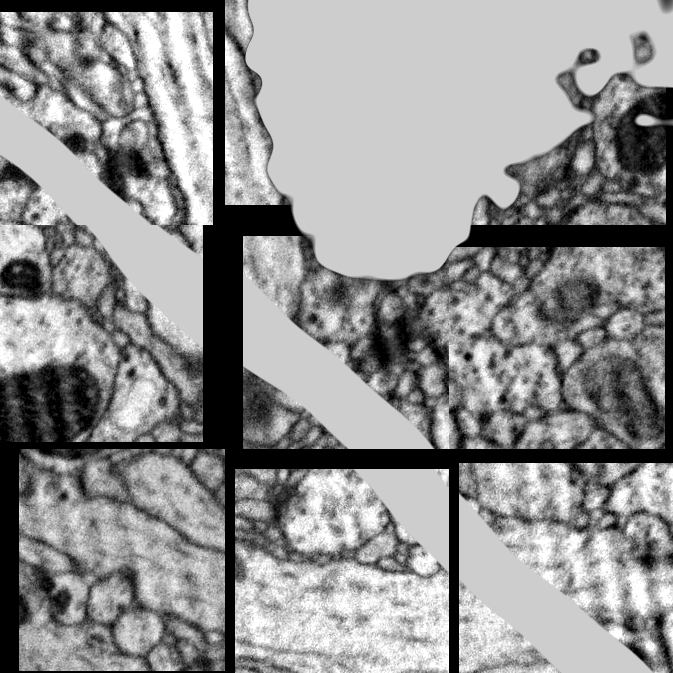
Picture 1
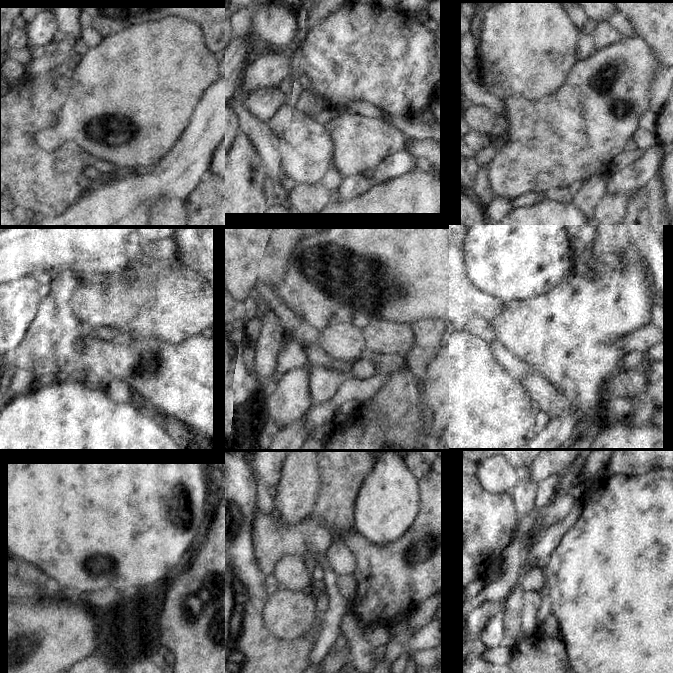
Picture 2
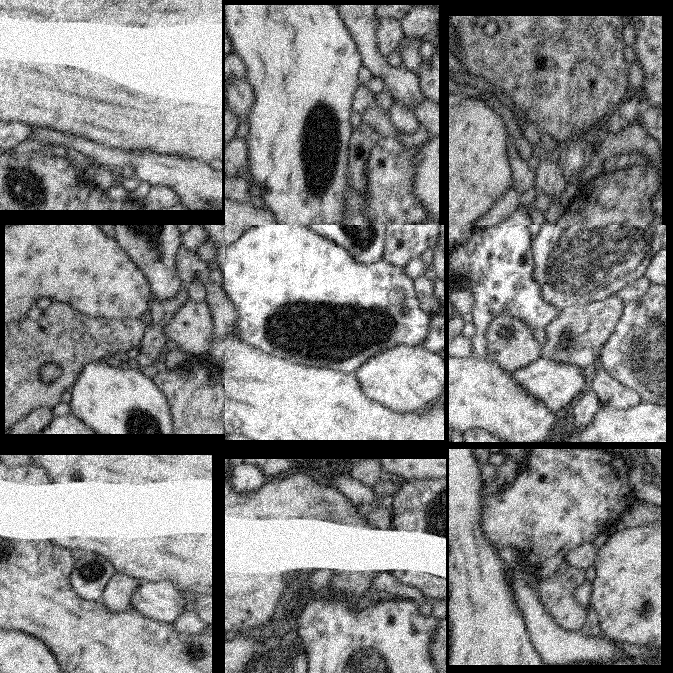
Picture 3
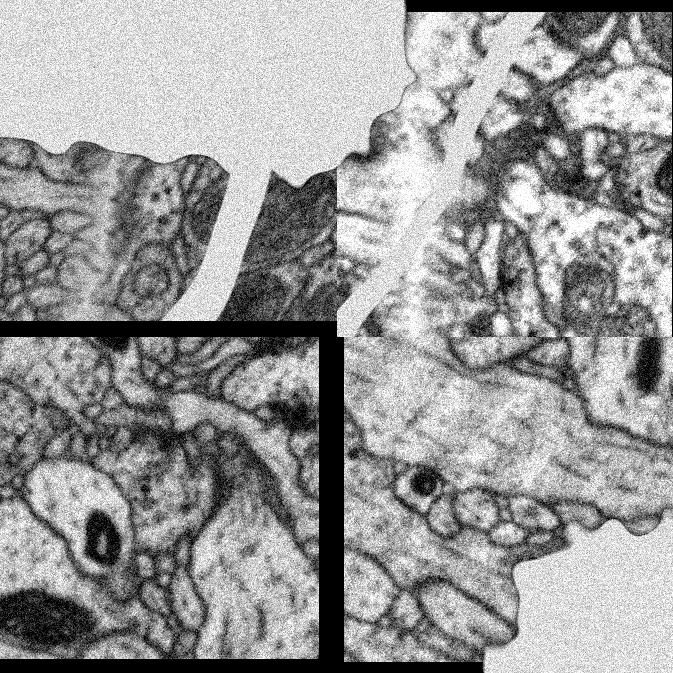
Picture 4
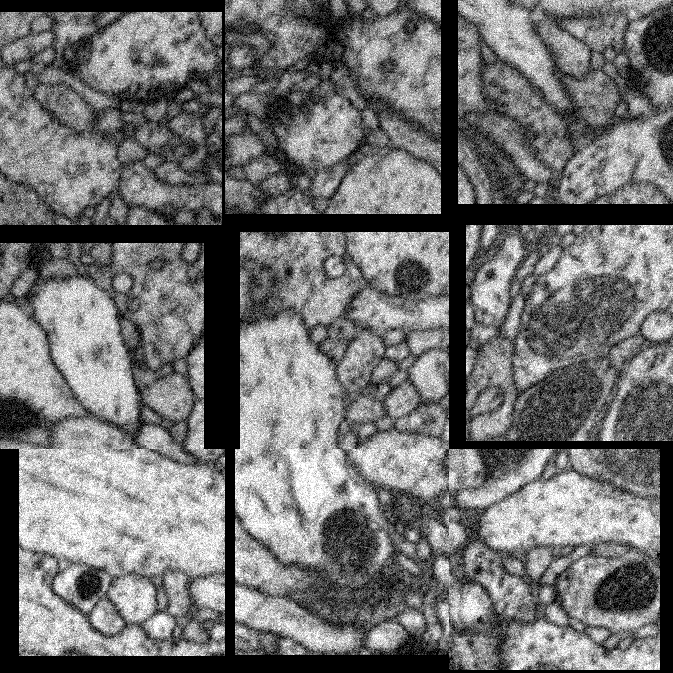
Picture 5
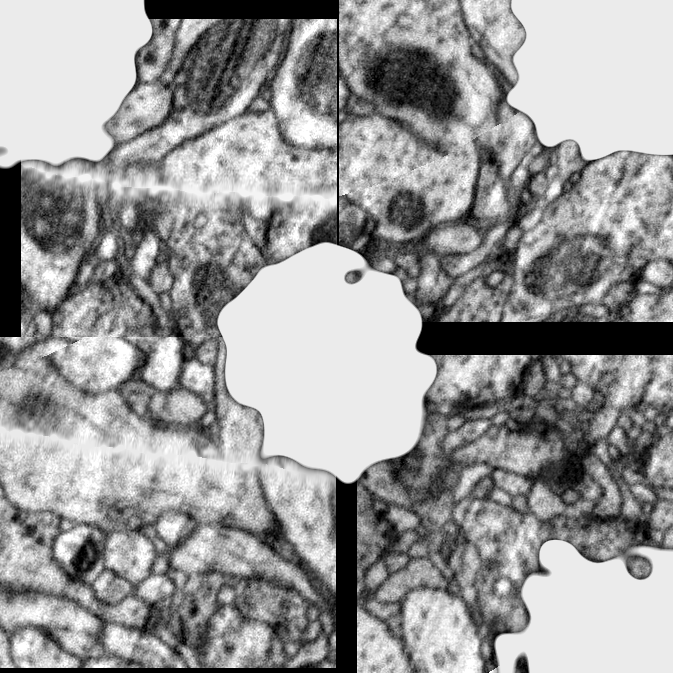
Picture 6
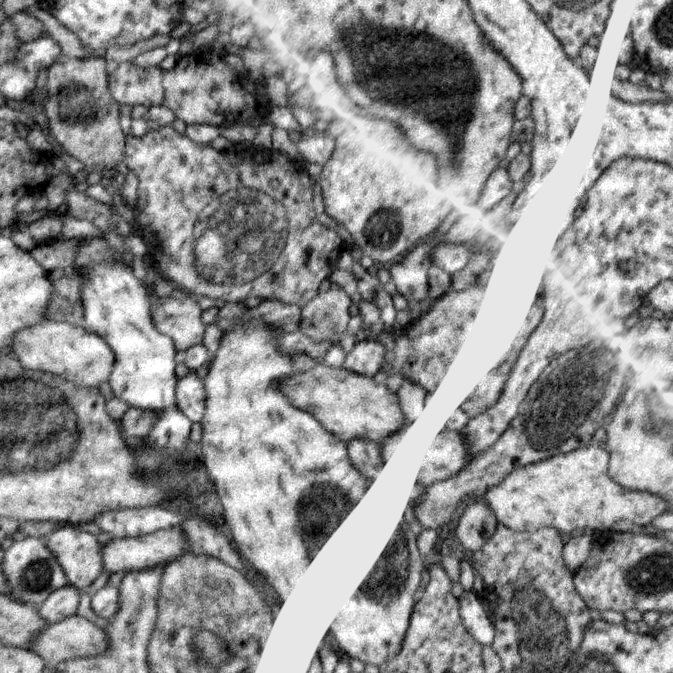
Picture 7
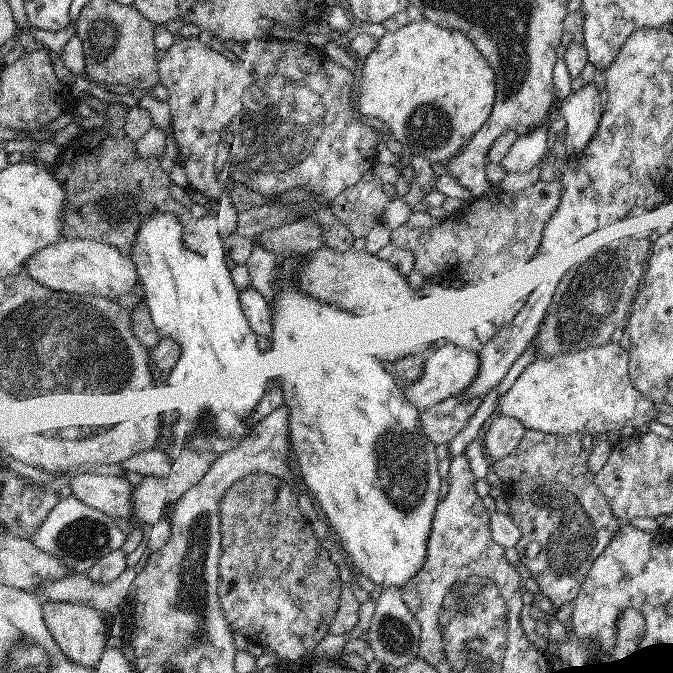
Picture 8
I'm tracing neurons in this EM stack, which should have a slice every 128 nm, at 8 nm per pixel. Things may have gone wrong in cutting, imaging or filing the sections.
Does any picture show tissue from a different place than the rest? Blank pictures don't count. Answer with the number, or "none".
2

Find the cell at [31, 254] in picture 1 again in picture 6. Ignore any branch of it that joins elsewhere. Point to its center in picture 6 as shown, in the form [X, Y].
[439, 631]

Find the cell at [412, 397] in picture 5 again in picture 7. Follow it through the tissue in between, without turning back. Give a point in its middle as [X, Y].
[364, 357]

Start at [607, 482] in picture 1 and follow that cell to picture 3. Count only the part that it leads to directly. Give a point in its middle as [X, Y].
[612, 394]

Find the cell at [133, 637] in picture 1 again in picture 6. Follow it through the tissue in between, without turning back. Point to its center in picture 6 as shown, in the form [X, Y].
[131, 556]

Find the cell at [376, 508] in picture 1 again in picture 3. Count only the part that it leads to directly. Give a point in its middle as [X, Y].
[390, 206]

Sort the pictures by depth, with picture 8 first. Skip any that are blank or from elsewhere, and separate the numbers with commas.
8, 7, 6, 5, 4, 3, 1

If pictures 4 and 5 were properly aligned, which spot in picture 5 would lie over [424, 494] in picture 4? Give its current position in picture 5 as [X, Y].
[86, 590]

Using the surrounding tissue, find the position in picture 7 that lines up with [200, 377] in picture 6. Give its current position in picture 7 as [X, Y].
[181, 386]

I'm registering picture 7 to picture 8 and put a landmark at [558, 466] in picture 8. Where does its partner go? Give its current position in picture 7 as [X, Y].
[538, 560]

